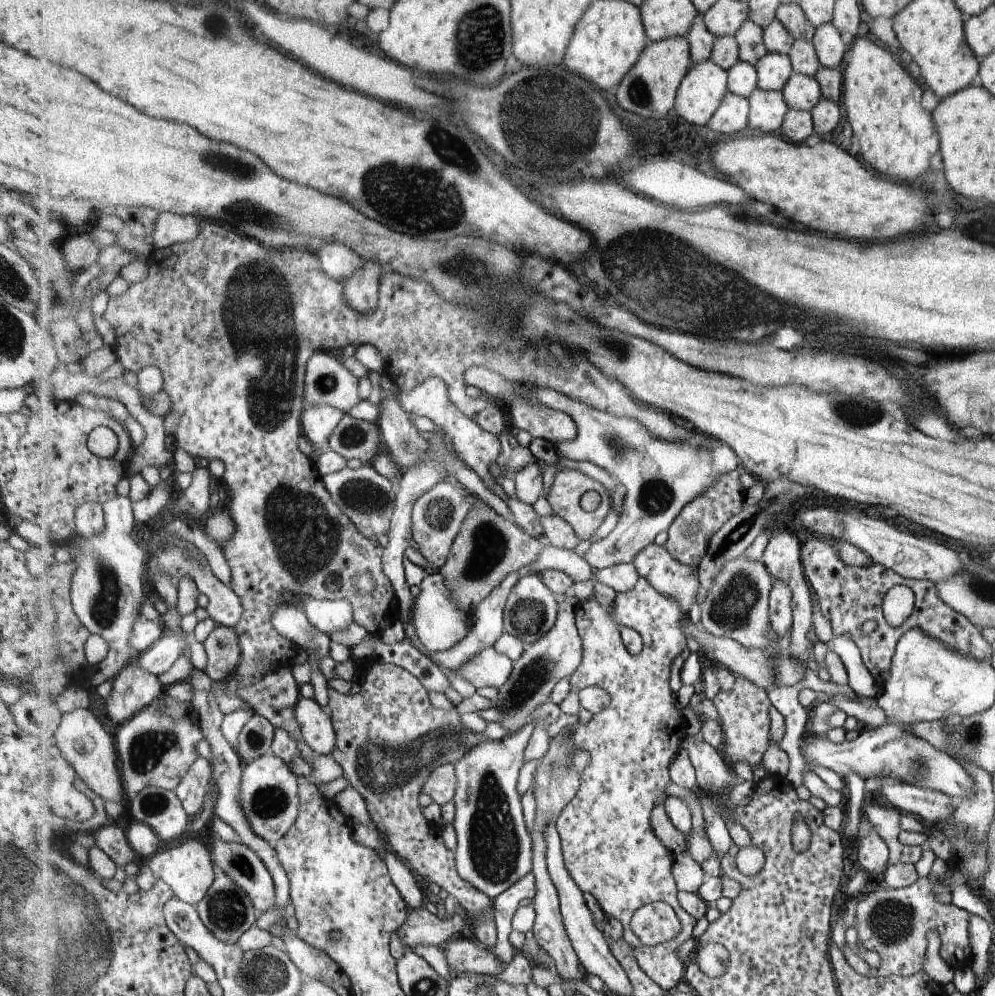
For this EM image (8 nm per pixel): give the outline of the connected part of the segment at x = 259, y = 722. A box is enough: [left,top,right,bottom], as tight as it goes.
[238,714,276,766]

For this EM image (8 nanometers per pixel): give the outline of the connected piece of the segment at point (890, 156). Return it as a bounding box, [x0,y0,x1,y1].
[844,39,939,183]

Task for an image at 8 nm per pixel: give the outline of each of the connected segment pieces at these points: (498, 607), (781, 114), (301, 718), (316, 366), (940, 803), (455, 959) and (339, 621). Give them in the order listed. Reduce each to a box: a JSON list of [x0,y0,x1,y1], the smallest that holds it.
[[421,570,521,669],[750,88,790,133],[295,698,338,755],[305,351,361,414],[881,782,955,827],[444,939,507,976],[298,595,355,637]]

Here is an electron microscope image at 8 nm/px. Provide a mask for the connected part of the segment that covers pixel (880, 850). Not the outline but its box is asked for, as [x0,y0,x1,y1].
[857,816,888,879]

